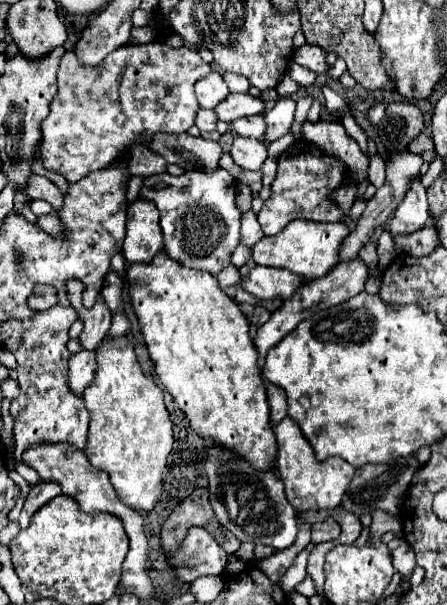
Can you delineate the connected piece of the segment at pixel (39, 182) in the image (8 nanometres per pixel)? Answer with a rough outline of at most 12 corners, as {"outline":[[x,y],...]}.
{"outline":[[32,177],[30,199],[50,203],[56,213],[64,195],[50,179]]}

